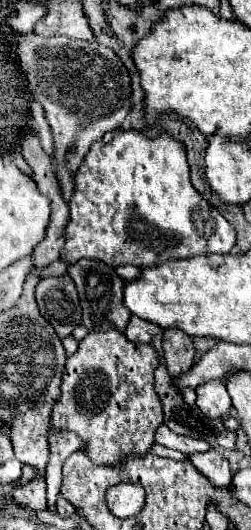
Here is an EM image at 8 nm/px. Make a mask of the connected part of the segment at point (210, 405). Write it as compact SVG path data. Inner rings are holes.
M220 379L208 381L196 389L196 395L198 395L196 405L206 417L224 419L230 415L232 403L230 403L230 395L224 387L224 381L220 381Z

